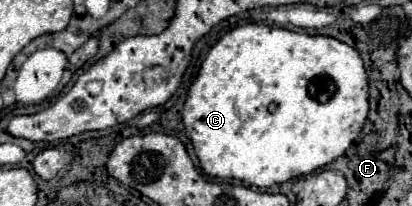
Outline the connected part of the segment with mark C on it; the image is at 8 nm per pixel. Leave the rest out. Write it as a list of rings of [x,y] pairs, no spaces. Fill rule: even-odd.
[[[258,23],[240,25],[220,37],[220,41],[208,51],[196,79],[192,81],[188,95],[186,95],[184,109],[182,109],[184,127],[192,139],[194,151],[200,159],[200,167],[204,169],[204,173],[208,173],[212,177],[222,177],[222,179],[240,179],[240,181],[246,181],[260,189],[267,189],[273,185],[309,175],[340,157],[358,137],[358,133],[366,121],[366,115],[368,115],[368,77],[366,77],[364,63],[356,49],[352,49],[350,45],[346,45],[334,37],[306,35],[306,33],[298,33],[298,31],[290,31],[290,29],[282,29],[282,27],[258,25]]]

